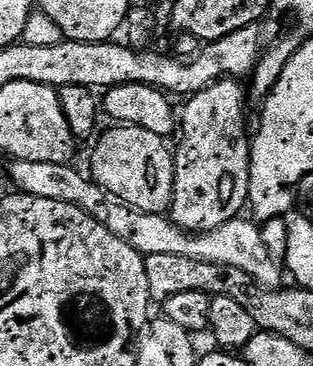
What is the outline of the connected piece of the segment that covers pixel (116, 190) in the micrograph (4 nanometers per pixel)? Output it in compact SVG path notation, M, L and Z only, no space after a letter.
M114 125L109 129L111 131L95 145L90 155L89 174L93 182L134 211L143 211L148 215L163 214L170 206L170 194L174 188L171 148L166 148L159 136L139 127Z

